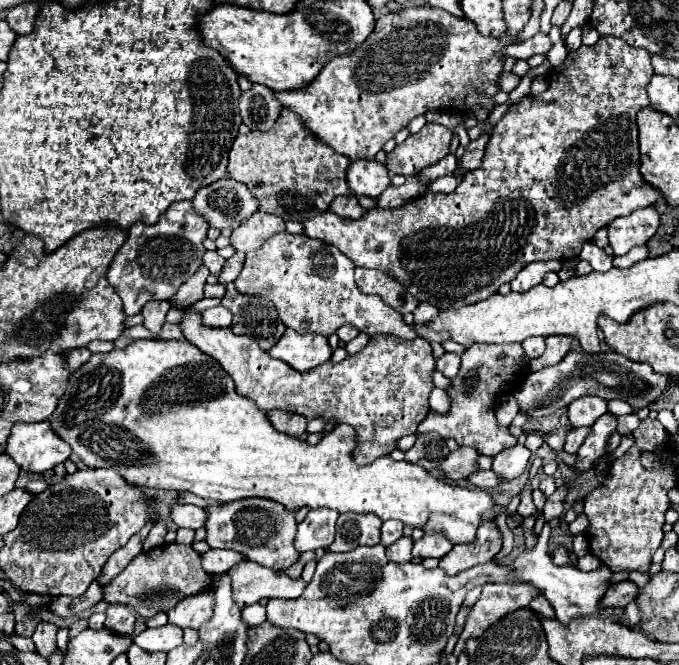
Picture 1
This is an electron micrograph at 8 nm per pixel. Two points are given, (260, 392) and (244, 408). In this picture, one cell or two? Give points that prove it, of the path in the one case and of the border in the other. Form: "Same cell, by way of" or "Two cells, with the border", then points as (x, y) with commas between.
Two cells, with the border (195, 345), (200, 351), (218, 361), (230, 374), (230, 377), (234, 380), (236, 391), (240, 395), (249, 397), (260, 409), (266, 412)

